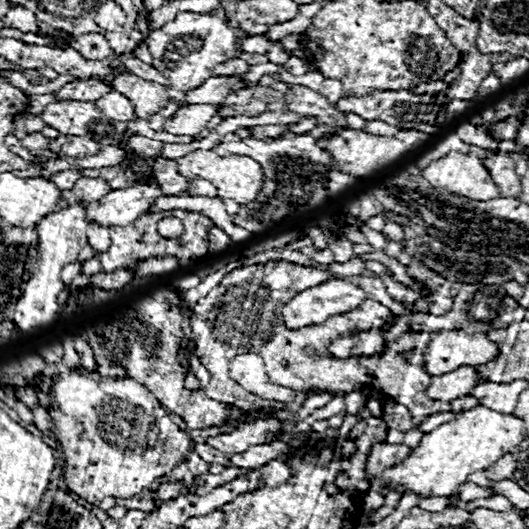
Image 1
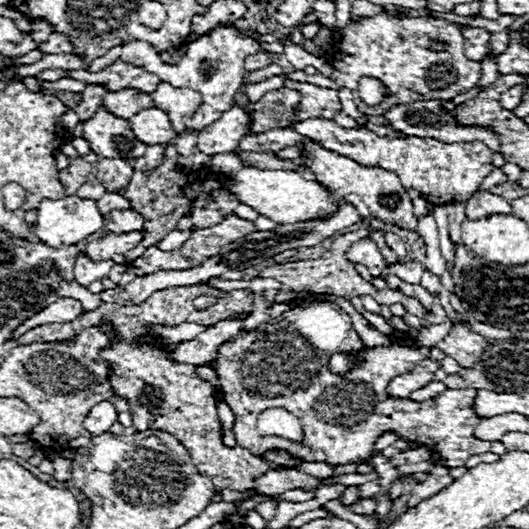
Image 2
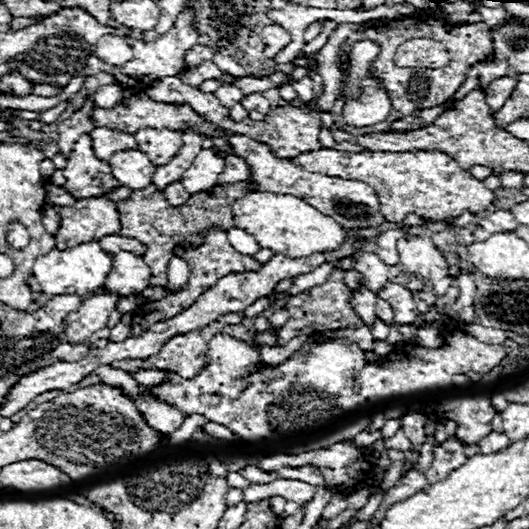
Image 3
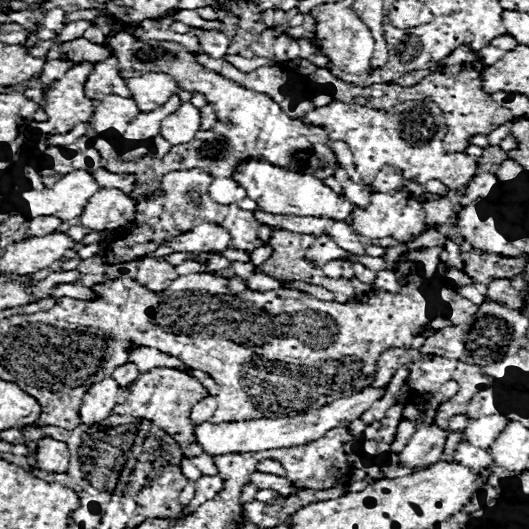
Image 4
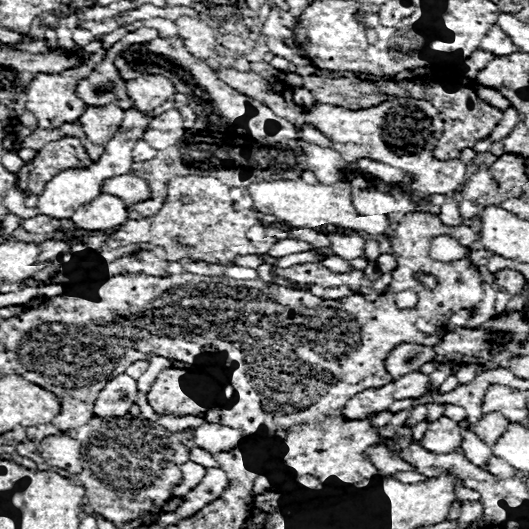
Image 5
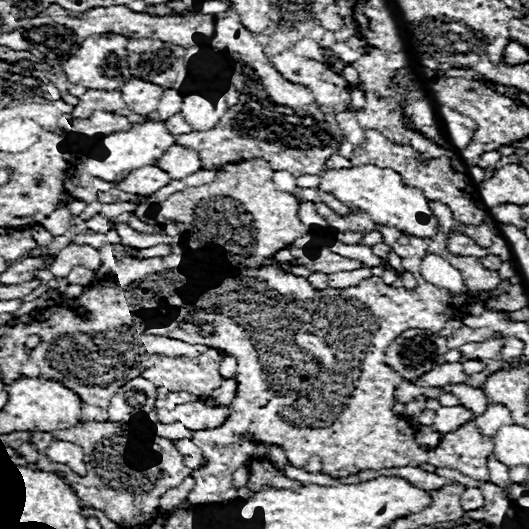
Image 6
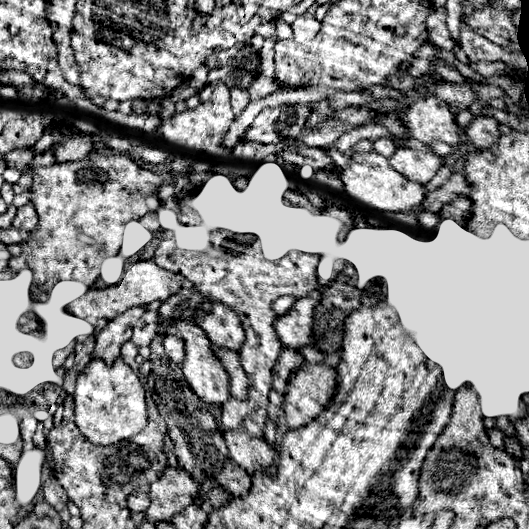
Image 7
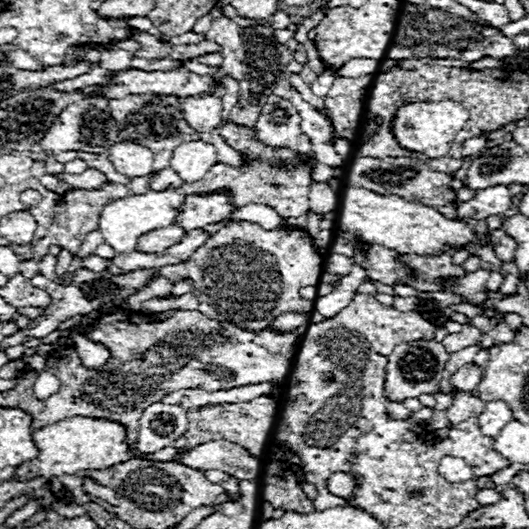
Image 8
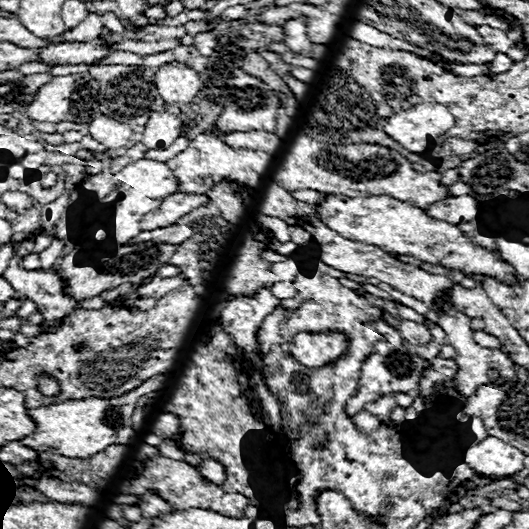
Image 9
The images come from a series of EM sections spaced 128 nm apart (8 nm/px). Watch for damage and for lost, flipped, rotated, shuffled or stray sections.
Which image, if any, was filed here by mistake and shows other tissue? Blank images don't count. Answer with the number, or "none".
7

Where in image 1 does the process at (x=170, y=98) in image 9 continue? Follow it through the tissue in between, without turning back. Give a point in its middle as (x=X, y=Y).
(x=148, y=97)

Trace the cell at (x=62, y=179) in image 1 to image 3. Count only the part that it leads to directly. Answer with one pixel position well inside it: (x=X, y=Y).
(x=111, y=244)

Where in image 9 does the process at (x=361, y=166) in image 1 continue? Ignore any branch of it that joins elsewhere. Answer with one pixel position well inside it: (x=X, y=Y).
(x=414, y=128)

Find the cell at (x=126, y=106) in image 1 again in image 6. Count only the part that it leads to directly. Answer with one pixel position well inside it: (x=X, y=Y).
(x=143, y=98)

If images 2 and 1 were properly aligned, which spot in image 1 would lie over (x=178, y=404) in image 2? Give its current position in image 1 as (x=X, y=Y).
(x=142, y=345)

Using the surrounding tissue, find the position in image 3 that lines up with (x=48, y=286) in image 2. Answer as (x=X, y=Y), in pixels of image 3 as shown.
(x=49, y=349)

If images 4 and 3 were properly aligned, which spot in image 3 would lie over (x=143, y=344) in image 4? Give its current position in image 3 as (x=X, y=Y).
(x=184, y=419)

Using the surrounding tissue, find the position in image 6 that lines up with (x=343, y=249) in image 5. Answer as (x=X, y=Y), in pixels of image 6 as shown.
(x=358, y=236)

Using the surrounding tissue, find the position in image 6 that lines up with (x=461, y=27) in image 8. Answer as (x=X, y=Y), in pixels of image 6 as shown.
(x=487, y=42)

